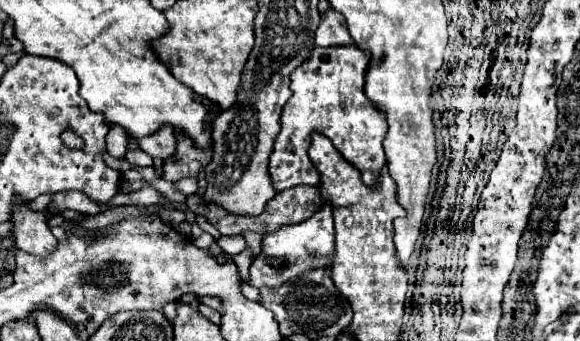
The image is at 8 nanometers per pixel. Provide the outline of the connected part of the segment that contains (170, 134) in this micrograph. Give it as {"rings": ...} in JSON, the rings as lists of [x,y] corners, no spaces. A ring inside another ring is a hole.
{"rings":[[[165,126],[165,130],[159,130],[157,134],[153,134],[151,138],[143,138],[139,142],[139,148],[143,152],[147,152],[151,158],[161,158],[167,160],[169,156],[173,156],[175,148],[177,148],[177,138],[175,132],[169,130],[169,126]]]}

